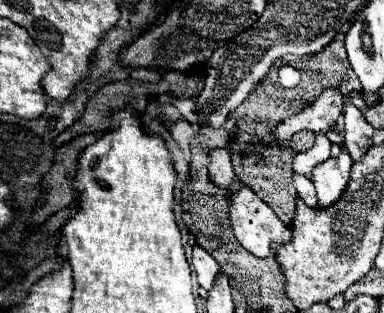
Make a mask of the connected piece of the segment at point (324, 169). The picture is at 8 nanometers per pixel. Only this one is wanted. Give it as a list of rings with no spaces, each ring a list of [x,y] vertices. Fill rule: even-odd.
[[[343,149],[337,159],[327,159],[325,163],[317,165],[313,169],[313,185],[317,189],[319,205],[327,209],[329,205],[337,203],[341,197],[341,191],[345,191],[345,185],[349,183],[351,173],[351,157]]]

